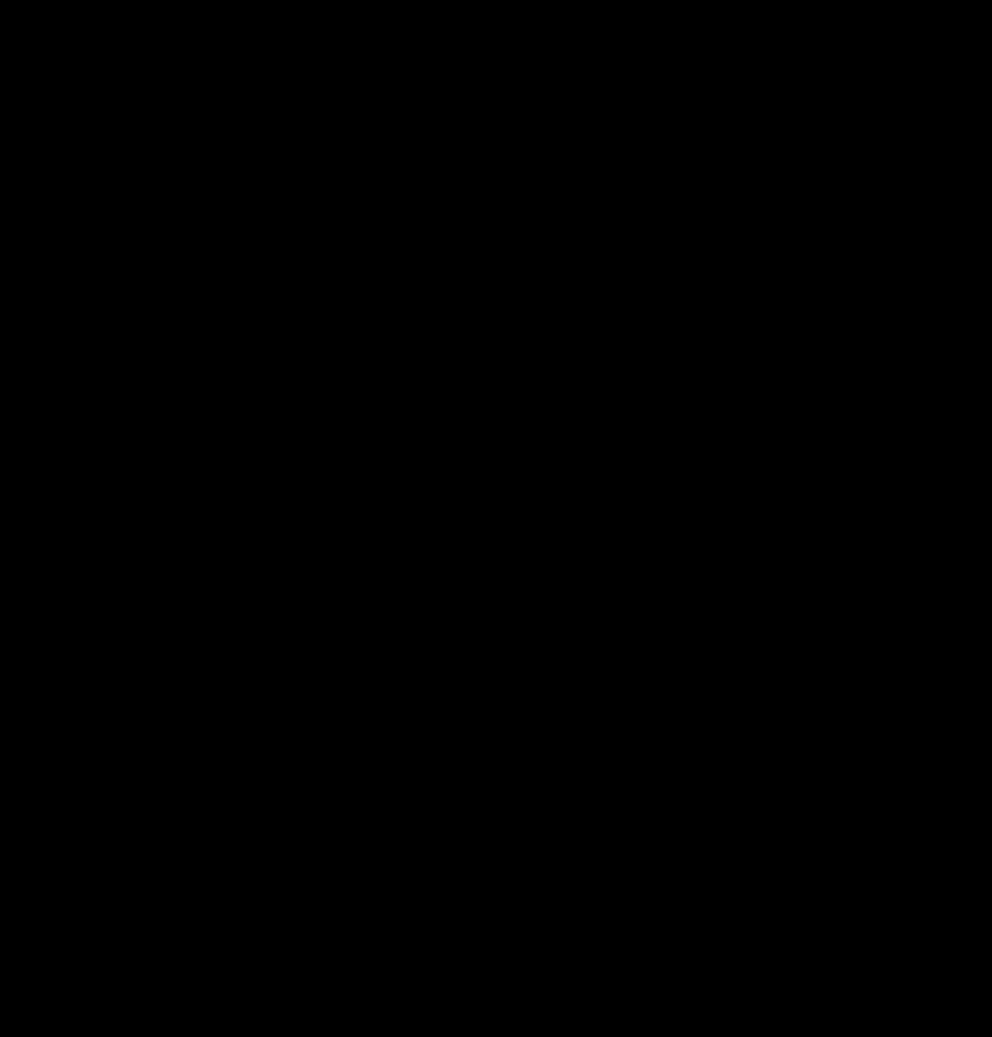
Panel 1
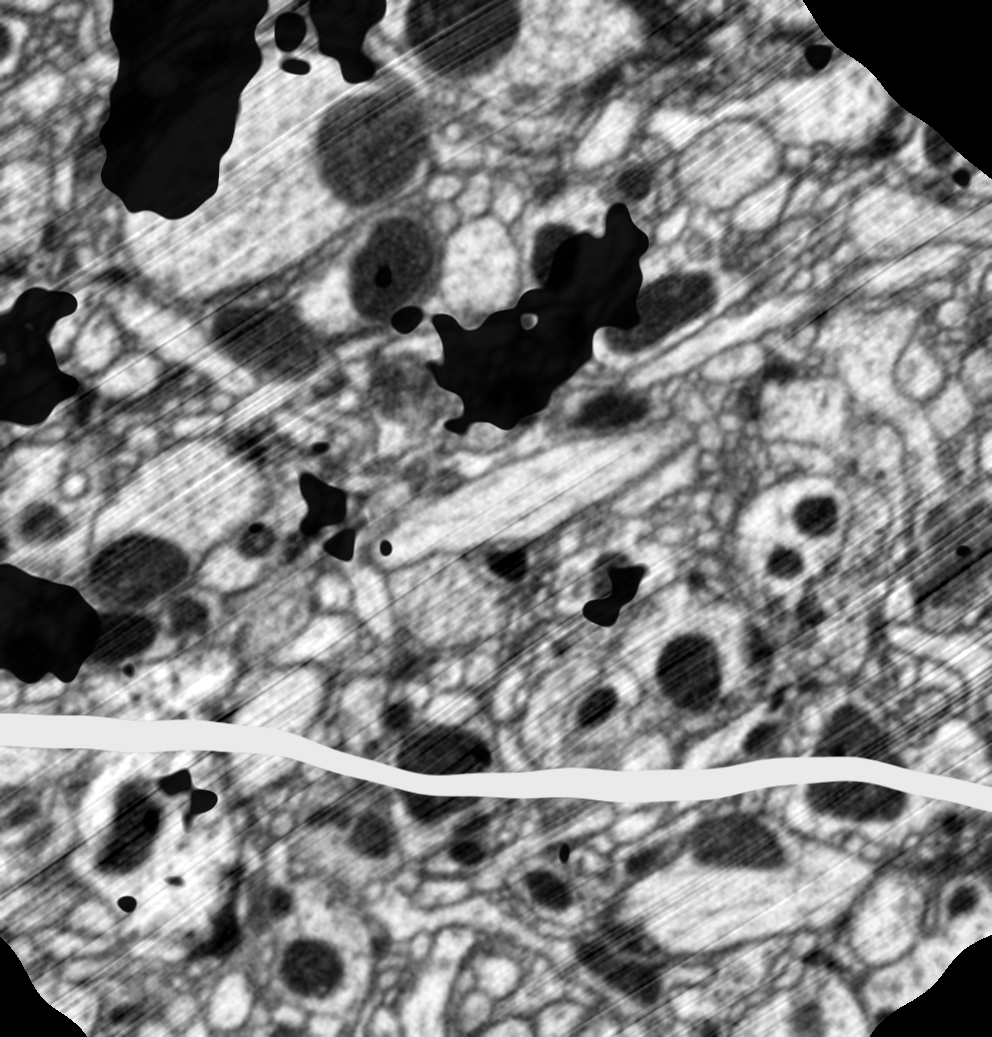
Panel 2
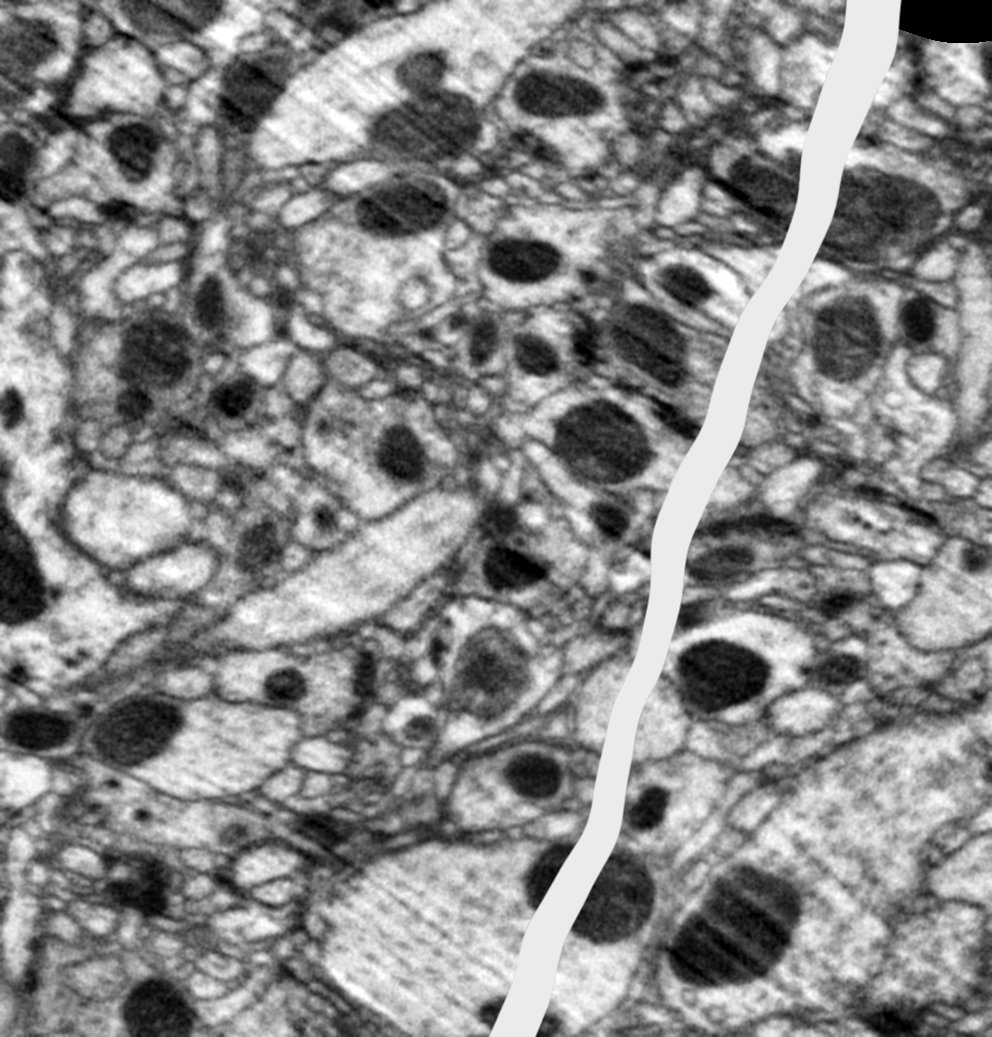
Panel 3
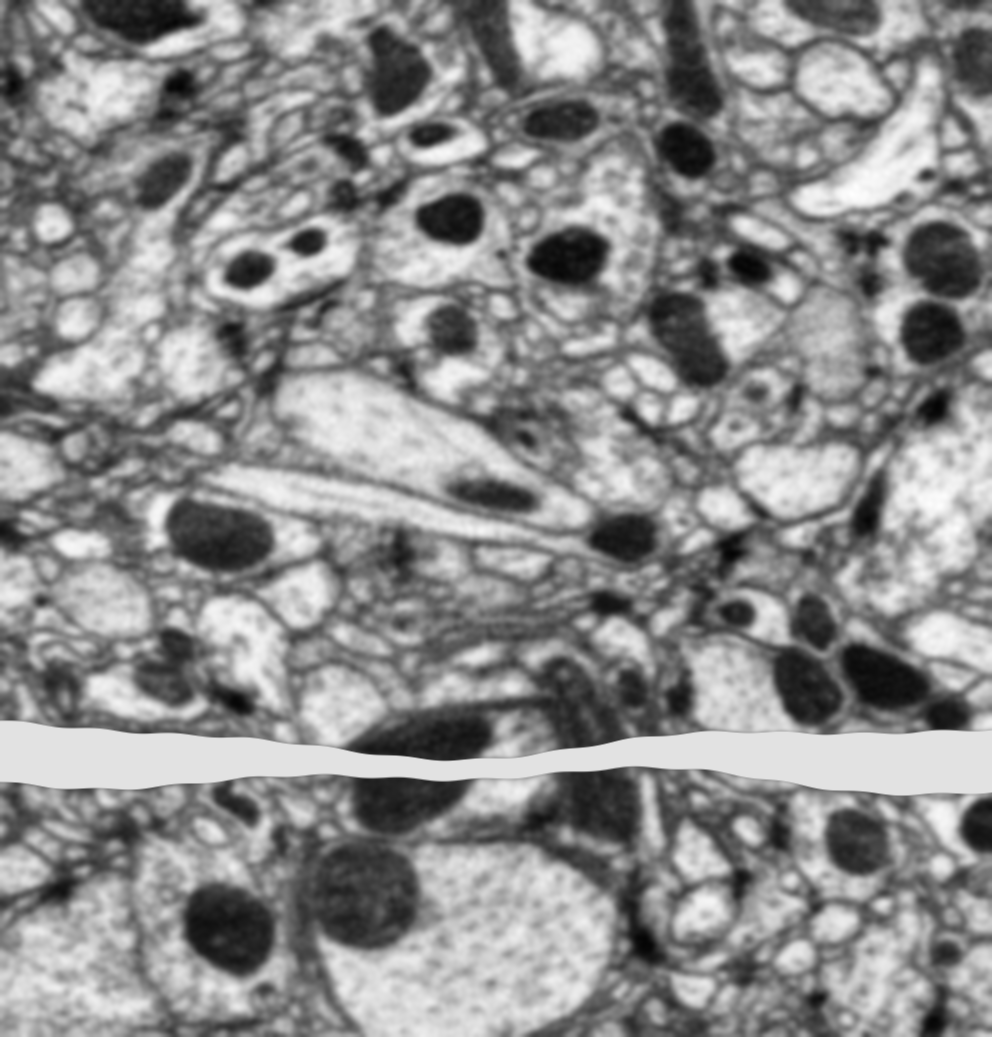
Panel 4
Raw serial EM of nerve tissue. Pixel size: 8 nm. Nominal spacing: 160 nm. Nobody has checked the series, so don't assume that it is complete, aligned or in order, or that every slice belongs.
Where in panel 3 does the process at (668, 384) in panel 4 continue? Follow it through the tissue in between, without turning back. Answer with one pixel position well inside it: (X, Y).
(266, 362)

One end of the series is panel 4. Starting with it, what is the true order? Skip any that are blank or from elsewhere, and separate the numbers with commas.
4, 2, 3

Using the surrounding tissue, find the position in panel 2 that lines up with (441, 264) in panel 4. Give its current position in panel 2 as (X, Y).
(667, 625)

